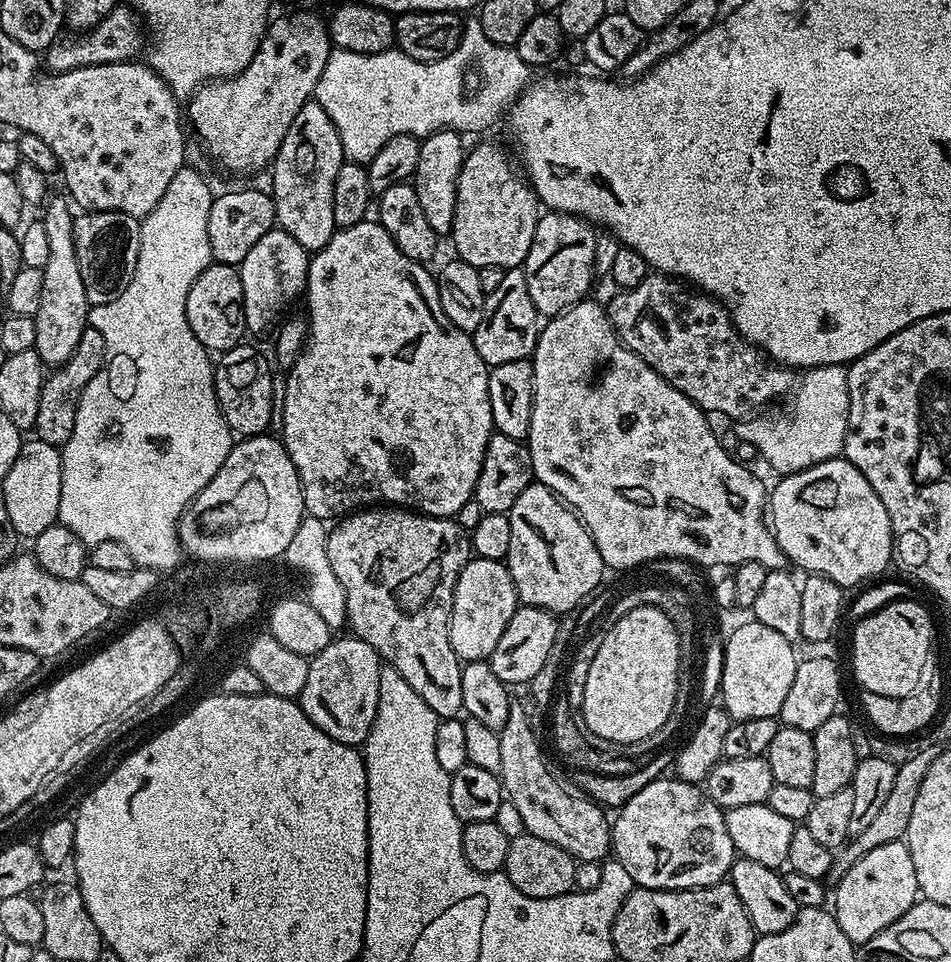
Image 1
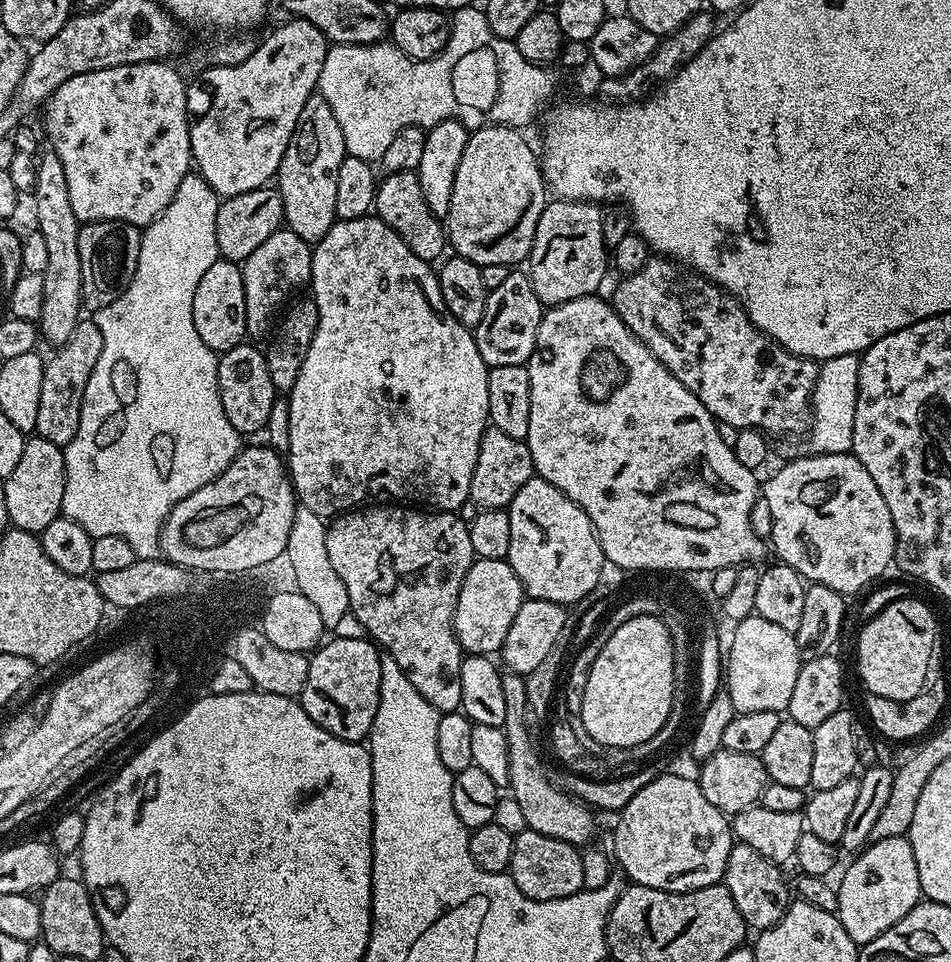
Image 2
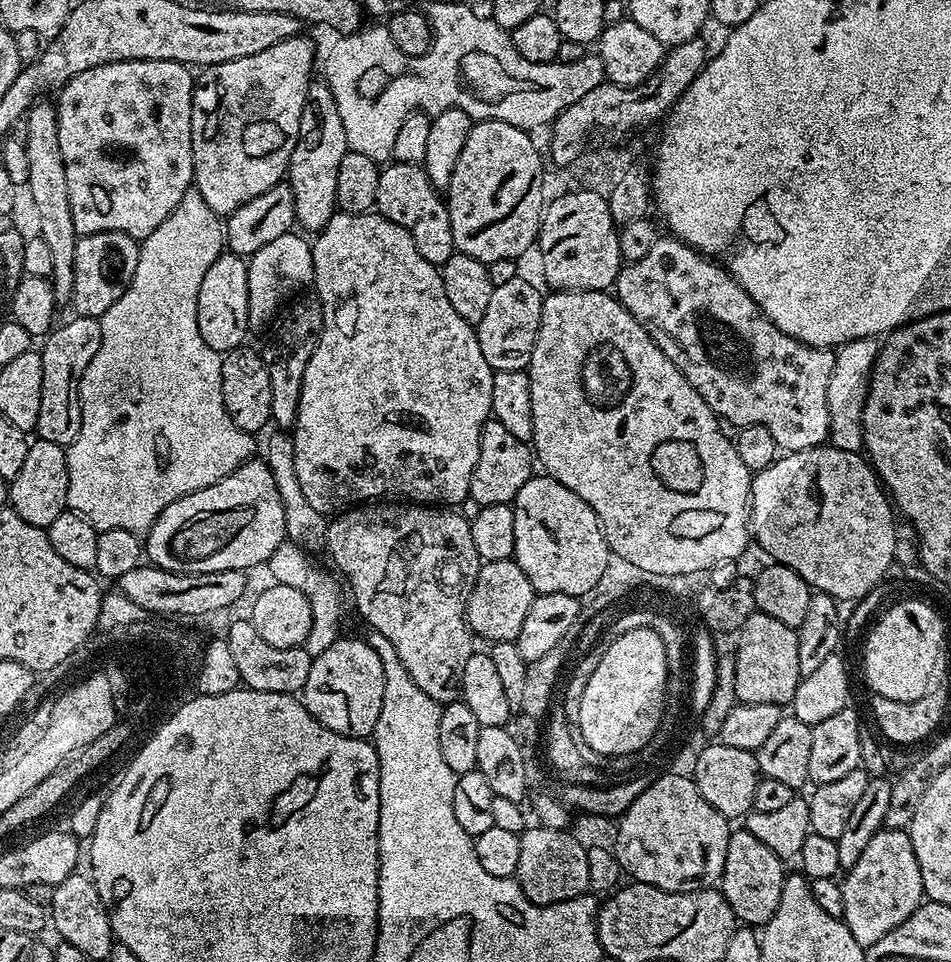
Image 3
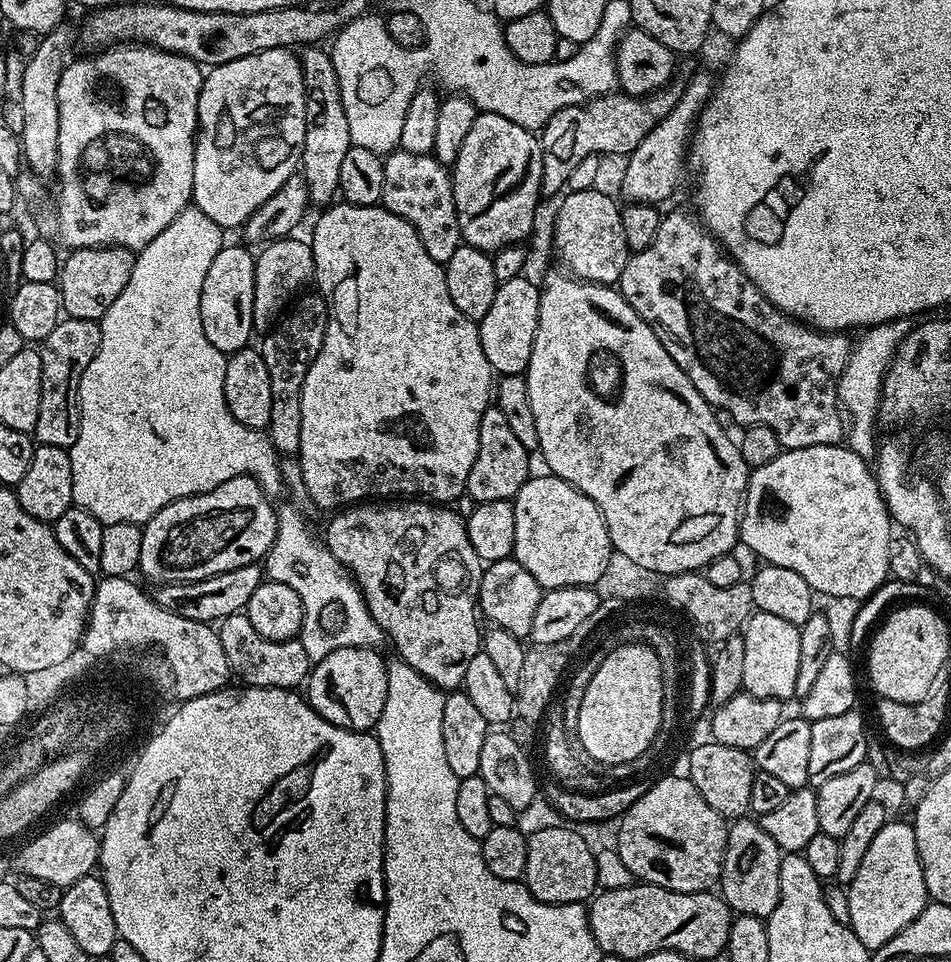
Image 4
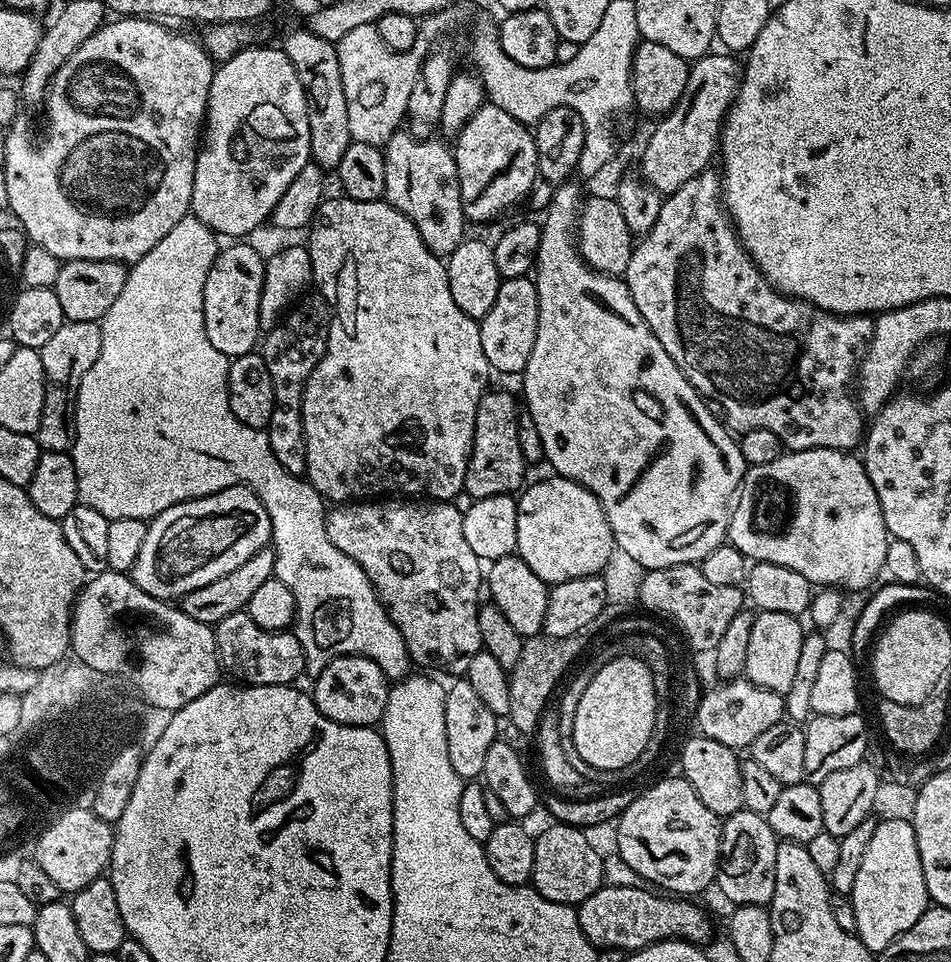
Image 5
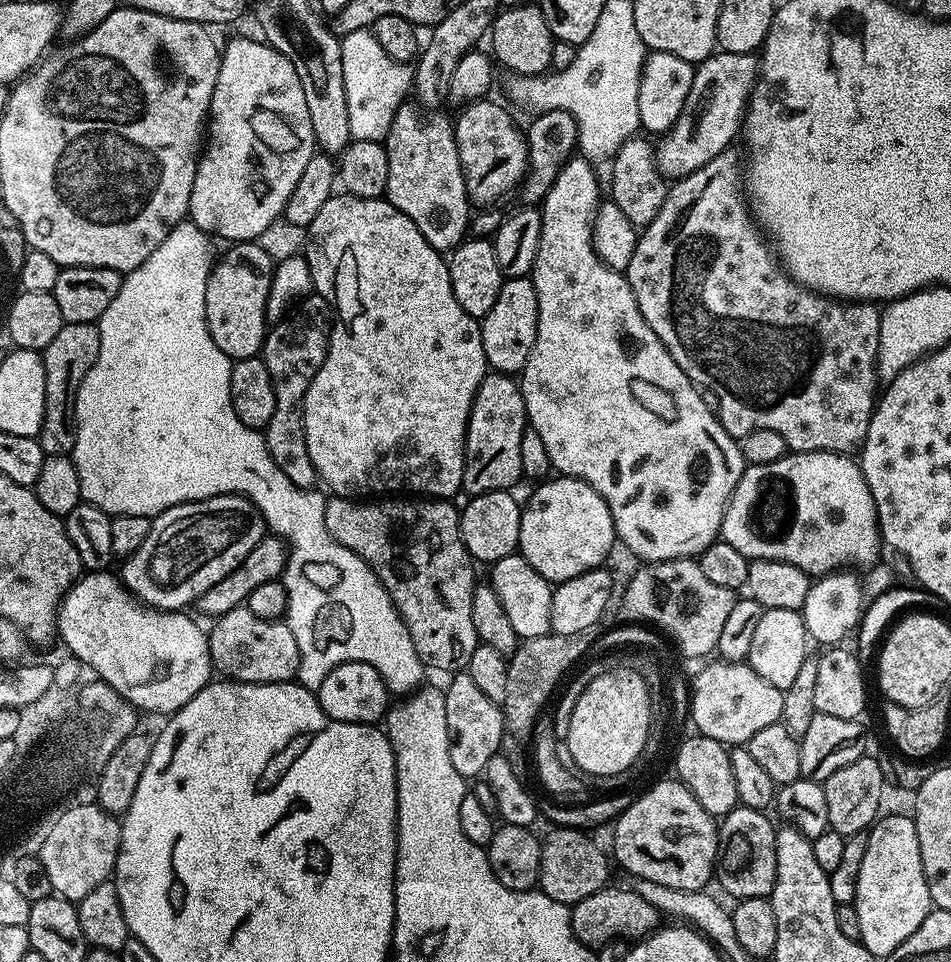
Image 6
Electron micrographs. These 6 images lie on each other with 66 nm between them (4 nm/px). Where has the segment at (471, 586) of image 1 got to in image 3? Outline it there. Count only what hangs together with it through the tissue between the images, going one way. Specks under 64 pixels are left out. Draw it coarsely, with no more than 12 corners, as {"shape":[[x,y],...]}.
{"shape":[[515,559],[481,563],[464,607],[473,637],[514,642],[533,595]]}

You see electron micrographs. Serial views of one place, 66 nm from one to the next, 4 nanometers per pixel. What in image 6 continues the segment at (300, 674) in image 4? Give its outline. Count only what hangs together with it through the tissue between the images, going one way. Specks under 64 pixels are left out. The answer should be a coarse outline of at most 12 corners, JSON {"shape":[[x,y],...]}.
{"shape":[[245,606],[215,617],[213,669],[242,684],[287,684],[300,668],[287,623]]}

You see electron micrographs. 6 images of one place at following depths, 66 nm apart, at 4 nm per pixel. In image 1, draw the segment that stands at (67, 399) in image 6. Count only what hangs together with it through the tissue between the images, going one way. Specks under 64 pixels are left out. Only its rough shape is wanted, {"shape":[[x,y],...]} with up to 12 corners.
{"shape":[[85,328],[74,354],[45,375],[35,439],[63,446],[106,338]]}

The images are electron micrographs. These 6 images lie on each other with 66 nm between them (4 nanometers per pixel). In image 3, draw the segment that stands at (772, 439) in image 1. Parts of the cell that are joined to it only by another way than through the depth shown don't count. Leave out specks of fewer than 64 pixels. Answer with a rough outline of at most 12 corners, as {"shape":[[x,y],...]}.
{"shape":[[881,341],[835,349],[826,386],[831,447],[860,452]]}

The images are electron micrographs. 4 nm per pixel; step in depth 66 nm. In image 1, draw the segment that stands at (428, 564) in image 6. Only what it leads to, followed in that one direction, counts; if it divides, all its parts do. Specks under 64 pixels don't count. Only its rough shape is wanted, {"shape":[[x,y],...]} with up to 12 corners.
{"shape":[[368,506],[328,533],[347,627],[440,720],[464,712],[455,519]]}

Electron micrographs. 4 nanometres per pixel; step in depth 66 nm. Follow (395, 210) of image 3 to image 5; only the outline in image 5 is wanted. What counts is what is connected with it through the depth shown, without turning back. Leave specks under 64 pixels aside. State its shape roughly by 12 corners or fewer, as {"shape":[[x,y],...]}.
{"shape":[[397,130],[383,199],[446,258],[466,239],[453,149]]}

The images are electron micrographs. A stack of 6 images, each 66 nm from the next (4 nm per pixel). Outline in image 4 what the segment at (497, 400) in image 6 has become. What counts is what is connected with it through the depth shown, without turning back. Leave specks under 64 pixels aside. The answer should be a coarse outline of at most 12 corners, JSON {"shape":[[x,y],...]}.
{"shape":[[488,407],[466,492],[512,500],[530,479],[528,456],[502,410]]}

